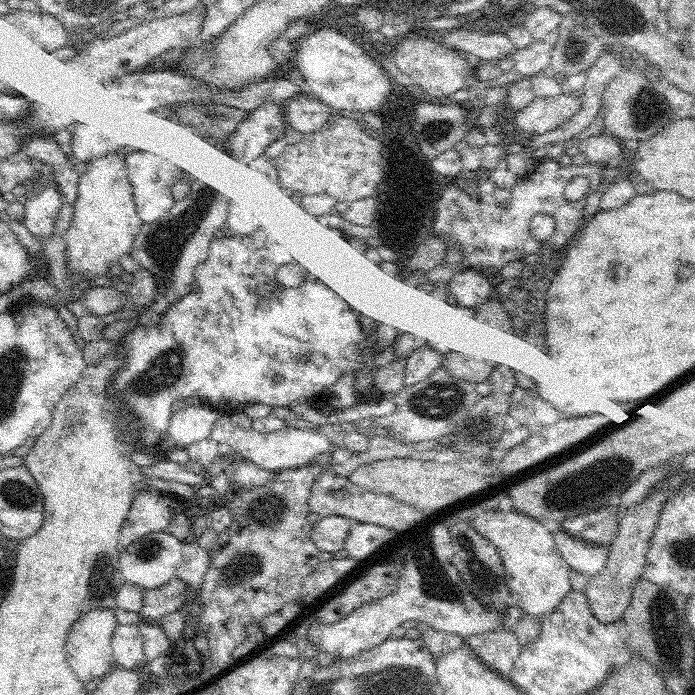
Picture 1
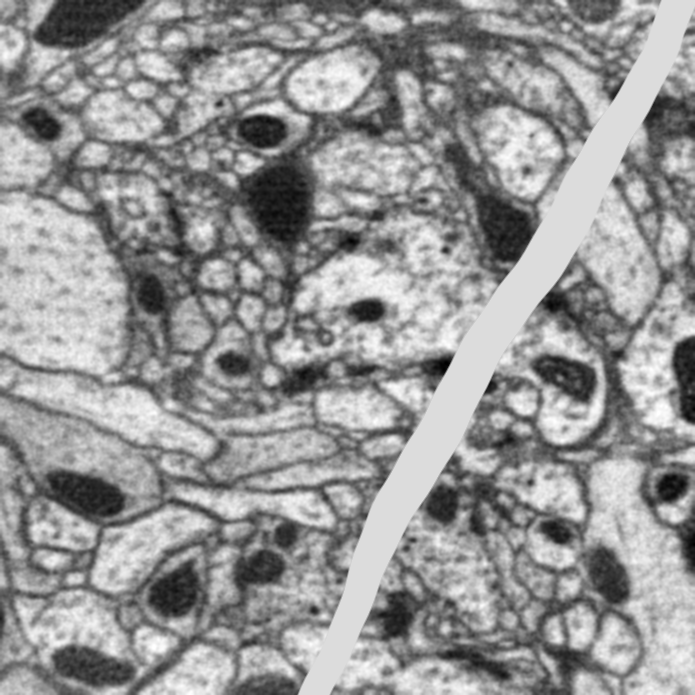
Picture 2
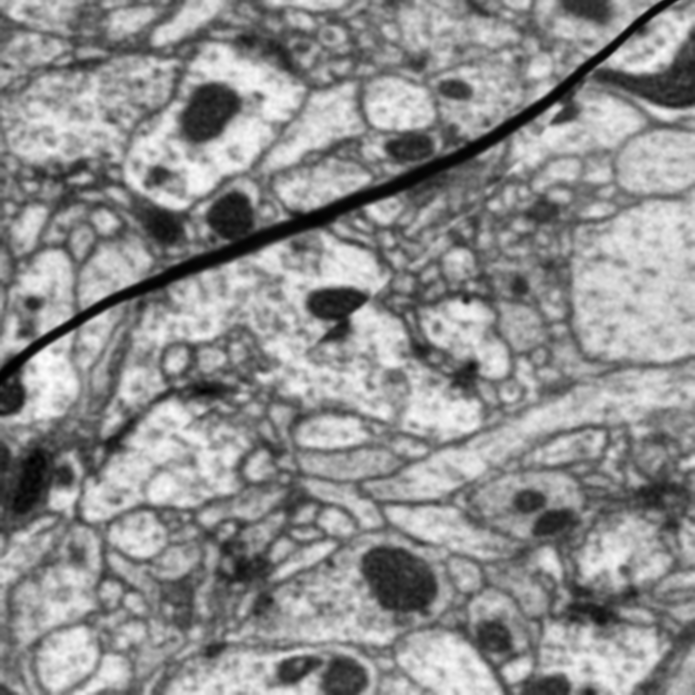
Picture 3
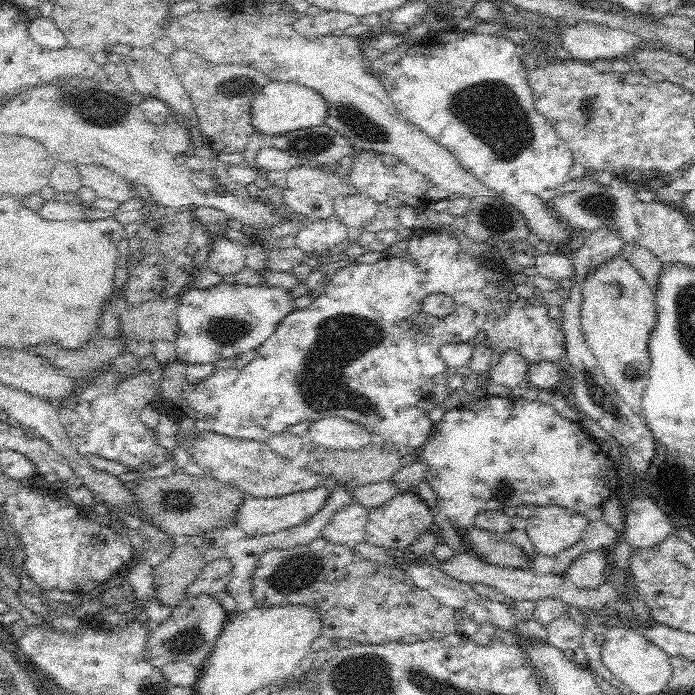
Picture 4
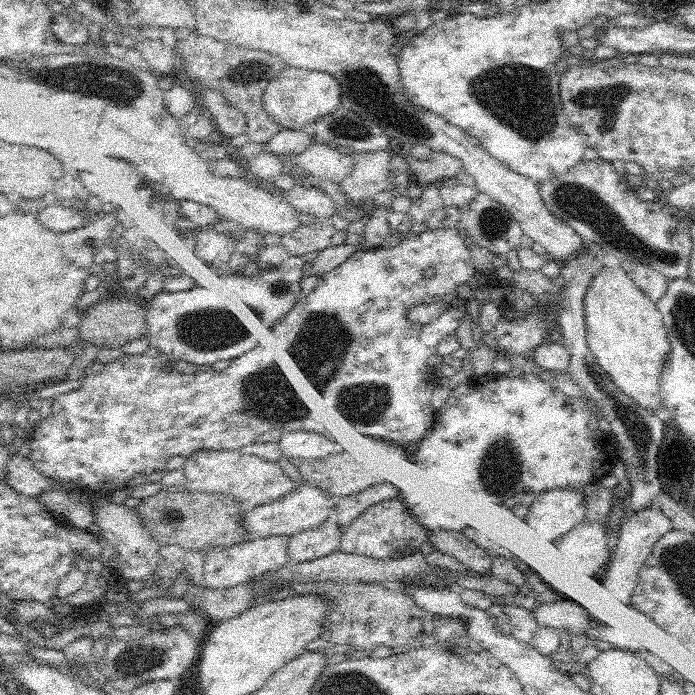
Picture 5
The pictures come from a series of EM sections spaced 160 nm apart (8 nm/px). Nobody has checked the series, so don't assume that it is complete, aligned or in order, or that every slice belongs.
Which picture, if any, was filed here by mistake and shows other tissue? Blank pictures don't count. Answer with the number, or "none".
none

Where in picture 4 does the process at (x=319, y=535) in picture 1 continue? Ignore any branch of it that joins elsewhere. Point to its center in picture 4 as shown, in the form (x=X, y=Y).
(x=348, y=529)

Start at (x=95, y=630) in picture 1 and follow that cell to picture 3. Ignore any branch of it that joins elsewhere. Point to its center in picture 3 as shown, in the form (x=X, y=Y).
(x=64, y=658)

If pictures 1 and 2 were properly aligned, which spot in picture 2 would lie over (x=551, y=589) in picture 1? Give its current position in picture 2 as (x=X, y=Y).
(x=104, y=584)

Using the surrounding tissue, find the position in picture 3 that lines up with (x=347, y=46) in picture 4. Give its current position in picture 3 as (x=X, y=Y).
(x=351, y=47)

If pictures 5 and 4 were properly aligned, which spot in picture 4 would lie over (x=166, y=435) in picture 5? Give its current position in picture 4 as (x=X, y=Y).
(x=187, y=424)

